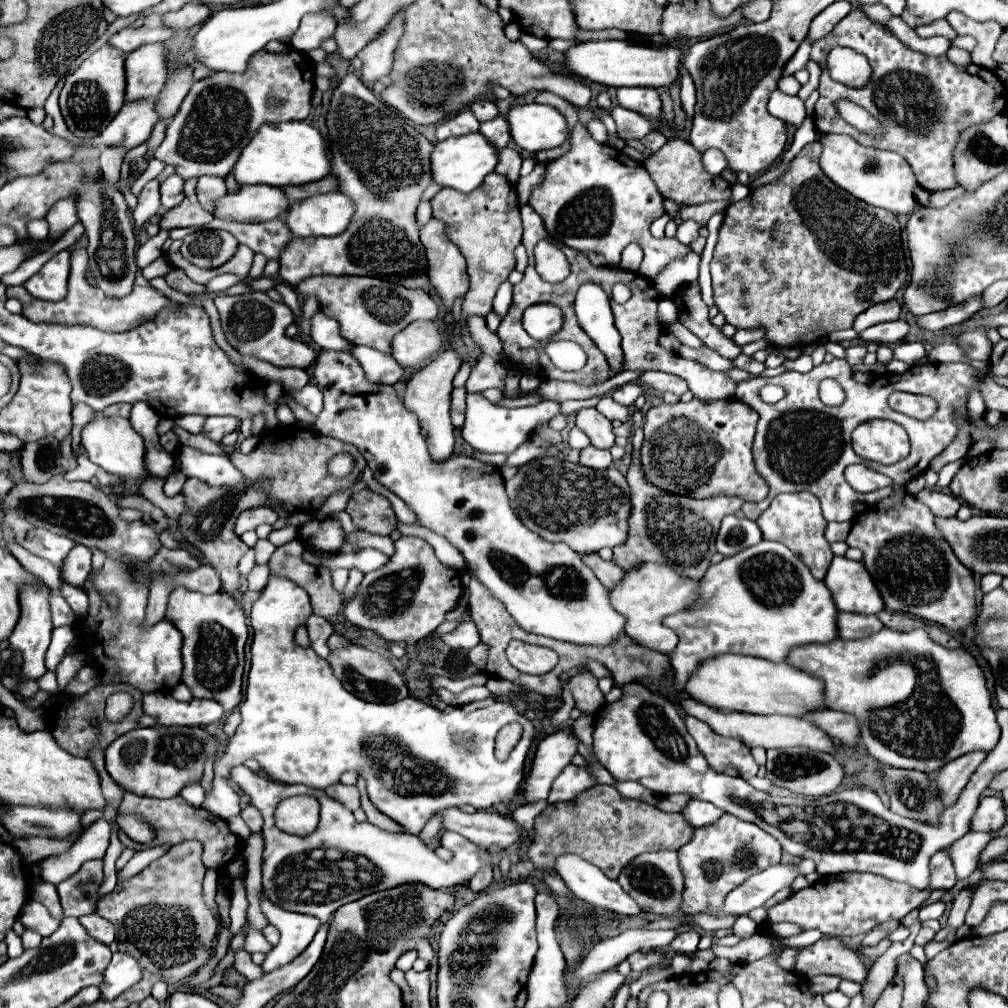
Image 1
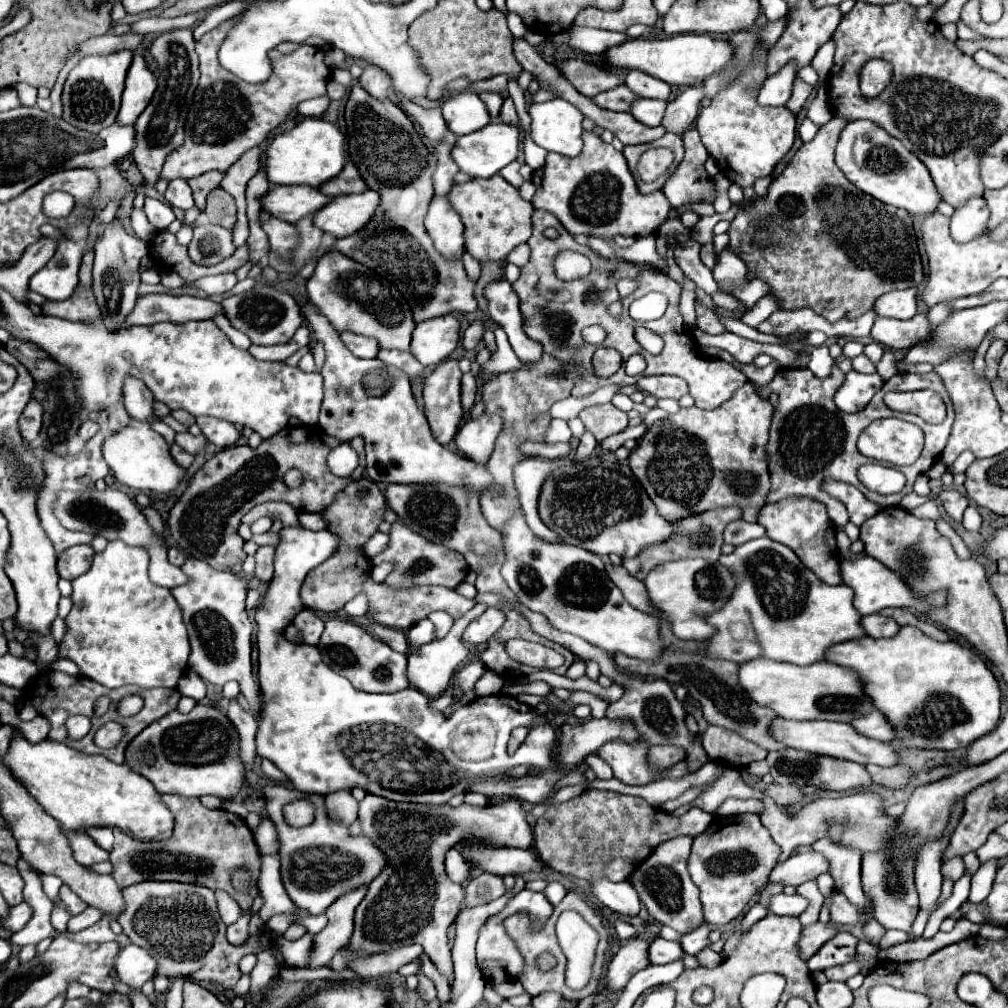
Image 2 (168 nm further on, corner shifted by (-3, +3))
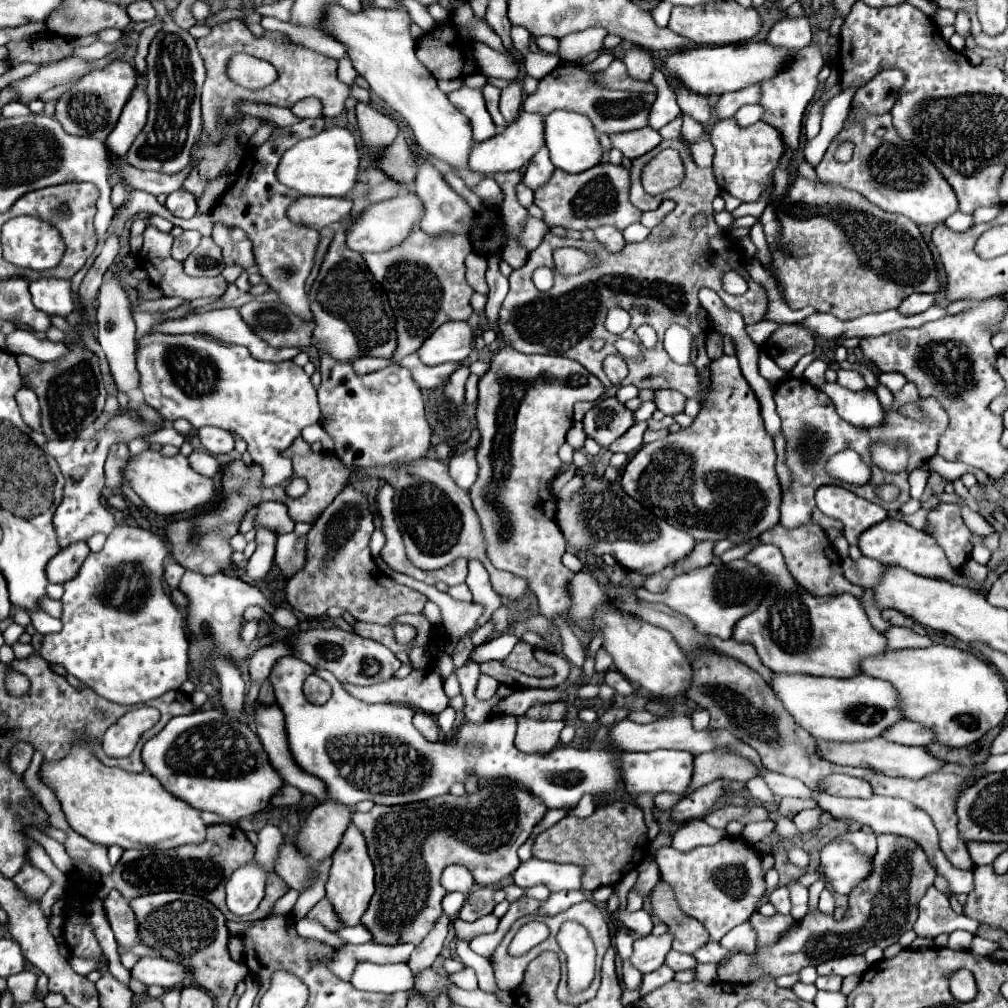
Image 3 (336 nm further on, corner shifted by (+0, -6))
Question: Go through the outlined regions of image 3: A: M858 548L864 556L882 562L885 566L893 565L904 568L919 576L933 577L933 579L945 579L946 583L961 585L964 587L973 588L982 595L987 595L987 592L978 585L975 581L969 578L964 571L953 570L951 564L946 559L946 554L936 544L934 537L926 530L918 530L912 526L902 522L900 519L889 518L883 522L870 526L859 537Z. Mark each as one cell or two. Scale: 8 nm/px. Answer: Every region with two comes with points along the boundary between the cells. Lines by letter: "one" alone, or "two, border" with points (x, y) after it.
A: one

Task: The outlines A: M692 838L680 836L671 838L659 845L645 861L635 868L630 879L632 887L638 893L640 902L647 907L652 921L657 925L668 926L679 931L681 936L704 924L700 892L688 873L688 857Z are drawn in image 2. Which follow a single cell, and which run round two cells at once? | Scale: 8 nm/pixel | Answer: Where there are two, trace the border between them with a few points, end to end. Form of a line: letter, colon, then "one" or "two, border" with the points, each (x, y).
A: one

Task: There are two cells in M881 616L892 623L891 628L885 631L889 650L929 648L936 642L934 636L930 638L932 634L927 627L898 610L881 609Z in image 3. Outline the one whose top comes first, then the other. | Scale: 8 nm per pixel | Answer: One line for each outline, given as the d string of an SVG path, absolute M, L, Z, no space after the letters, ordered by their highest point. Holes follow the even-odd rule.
M881 609L881 616L888 623L892 623L896 627L905 627L914 630L918 634L927 635L929 630L927 627L920 625L916 620L912 619L906 614L895 609Z
M891 626L885 631L889 650L905 650L915 648L929 648L936 642L936 638L930 638L932 634L918 634L914 630L905 627Z

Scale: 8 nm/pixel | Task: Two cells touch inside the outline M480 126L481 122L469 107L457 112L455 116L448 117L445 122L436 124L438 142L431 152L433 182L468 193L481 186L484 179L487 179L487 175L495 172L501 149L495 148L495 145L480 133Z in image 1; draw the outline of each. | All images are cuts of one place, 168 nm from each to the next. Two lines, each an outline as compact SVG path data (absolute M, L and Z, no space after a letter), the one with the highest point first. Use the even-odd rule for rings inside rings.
M467 107L457 112L455 116L448 117L445 122L436 124L436 139L444 141L450 137L479 132L480 126L481 122L477 120L471 108Z
M480 131L438 141L431 152L433 182L460 192L472 192L484 183L487 175L495 172L496 165L499 163L500 152L501 149L495 148L495 145L491 144Z

